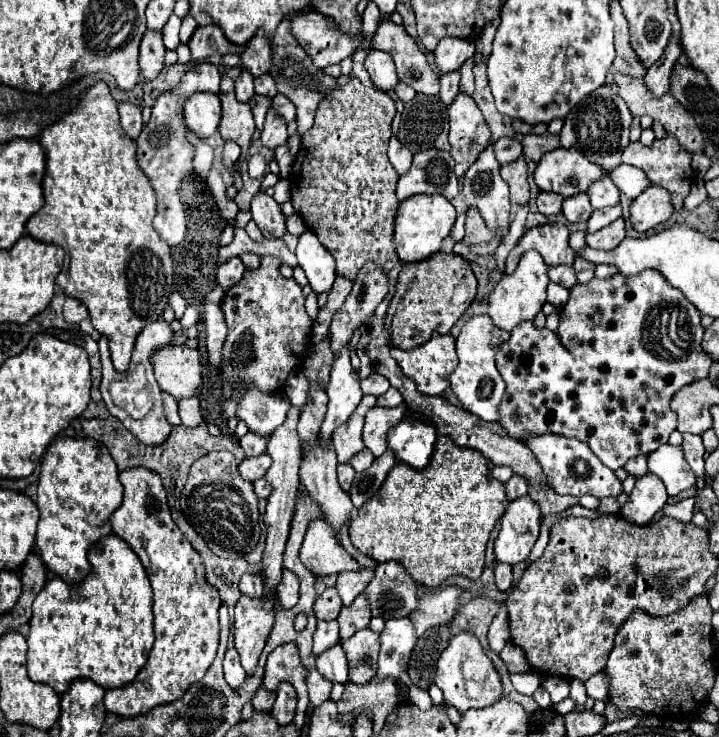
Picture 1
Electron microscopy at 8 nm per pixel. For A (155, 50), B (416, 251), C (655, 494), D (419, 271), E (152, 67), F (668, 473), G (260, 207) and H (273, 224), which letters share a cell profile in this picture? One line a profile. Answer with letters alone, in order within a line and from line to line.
A E
B
C
D
F
G H

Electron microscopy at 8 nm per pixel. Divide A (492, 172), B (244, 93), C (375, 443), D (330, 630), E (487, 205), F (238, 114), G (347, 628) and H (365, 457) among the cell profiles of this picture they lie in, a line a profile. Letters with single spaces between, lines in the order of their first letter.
A E
B
C
D
F
G
H

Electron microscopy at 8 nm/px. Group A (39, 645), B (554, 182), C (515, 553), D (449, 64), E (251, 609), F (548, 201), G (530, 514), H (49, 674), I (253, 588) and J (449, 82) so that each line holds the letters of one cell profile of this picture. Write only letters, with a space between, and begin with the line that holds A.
A H
B
C G
D
E
F
I
J

